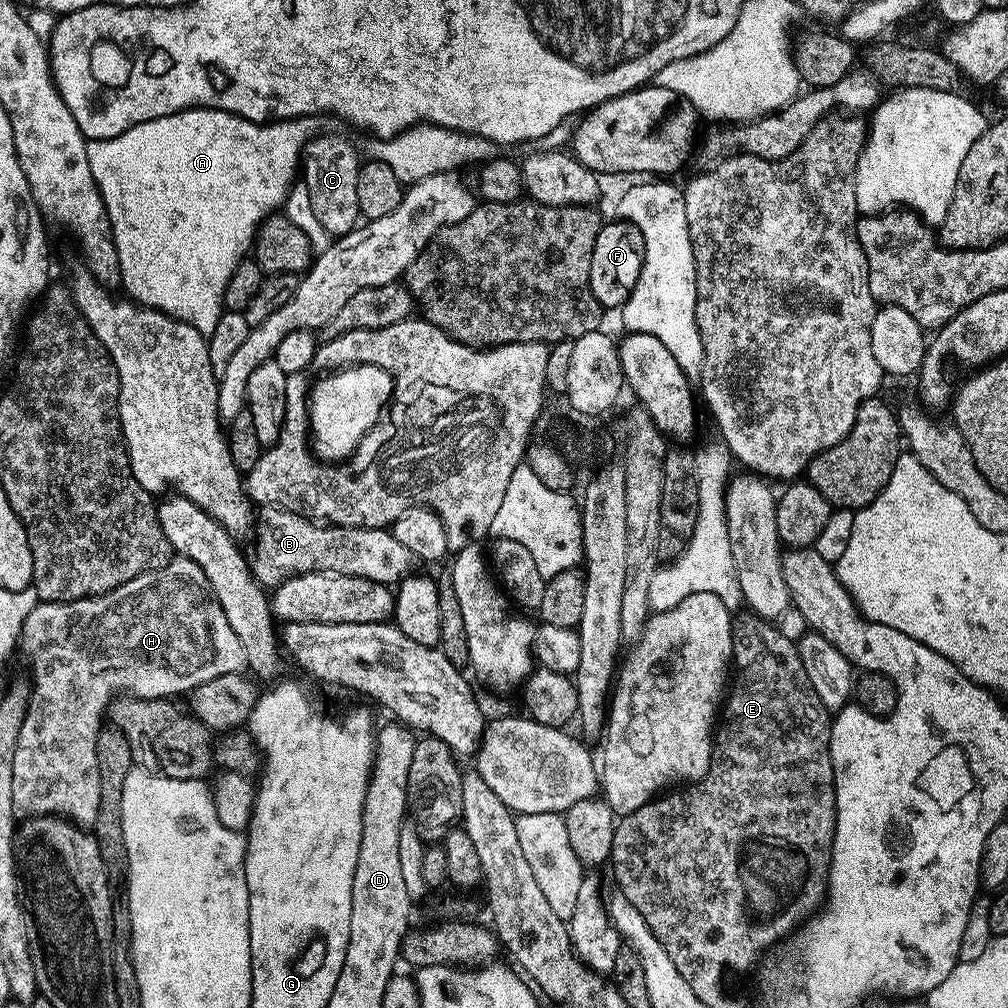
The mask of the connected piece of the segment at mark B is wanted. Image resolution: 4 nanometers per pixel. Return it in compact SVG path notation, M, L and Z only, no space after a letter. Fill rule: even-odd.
M264 506L259 509L258 519L254 524L256 541L250 552L250 569L254 579L261 586L272 586L277 583L276 572L284 572L285 577L301 576L307 572L335 572L337 576L357 576L389 586L399 585L405 576L413 571L414 557L388 528L344 528L341 524L313 522L309 517L291 512L289 508Z

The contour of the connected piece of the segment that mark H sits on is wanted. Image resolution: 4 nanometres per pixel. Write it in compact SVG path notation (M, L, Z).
M177 555L175 558L163 564L161 568L154 568L151 572L144 572L138 578L118 586L101 596L87 596L85 600L71 600L70 602L47 602L37 603L34 610L26 618L26 622L20 631L19 651L25 652L30 659L34 660L33 672L38 676L37 695L56 696L52 700L52 712L56 715L56 728L35 728L32 722L26 722L22 726L22 734L18 734L18 750L14 750L14 802L21 813L29 817L34 816L63 816L66 820L73 820L81 826L95 825L98 818L98 798L100 797L100 783L98 782L98 738L100 729L106 720L113 700L121 694L139 696L145 700L163 700L165 698L180 698L183 694L191 693L193 688L202 686L222 674L240 672L245 667L246 657L242 642L230 628L230 622L226 620L226 614L222 606L212 595L208 586L206 574L198 566L198 562L189 560L186 556Z

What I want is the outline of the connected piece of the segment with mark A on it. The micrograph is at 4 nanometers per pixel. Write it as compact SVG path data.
M186 108L183 112L153 118L139 128L128 128L109 140L88 140L86 158L90 158L90 172L94 174L94 180L98 182L104 199L108 221L112 227L112 237L118 250L122 288L128 291L125 293L136 303L164 312L168 316L173 316L175 320L192 324L194 330L198 330L206 338L211 336L214 326L218 326L218 318L224 308L226 282L230 282L234 266L238 266L238 262L249 255L260 223L267 216L273 215L287 198L301 167L304 147L317 135L316 122L311 116L302 116L295 120L255 124L254 121L236 116L233 112L223 112L221 108Z

